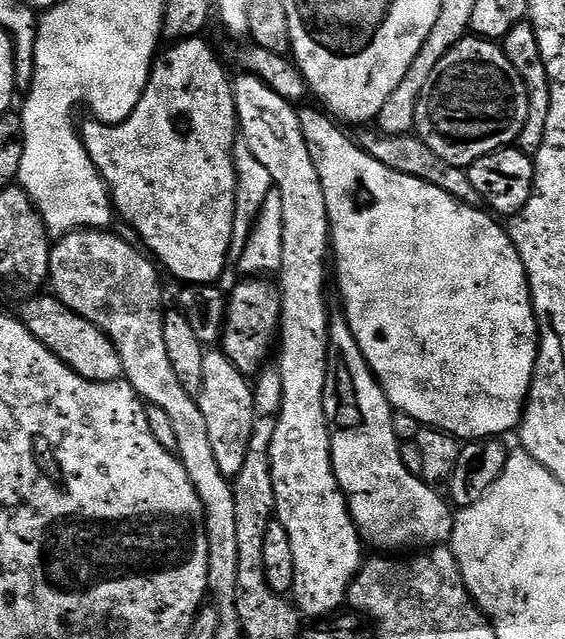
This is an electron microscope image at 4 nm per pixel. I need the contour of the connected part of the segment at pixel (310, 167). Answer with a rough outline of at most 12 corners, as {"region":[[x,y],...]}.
{"region":[[234,81],[282,199],[274,517],[305,618],[345,604],[362,538],[324,414],[326,195],[293,102]]}

